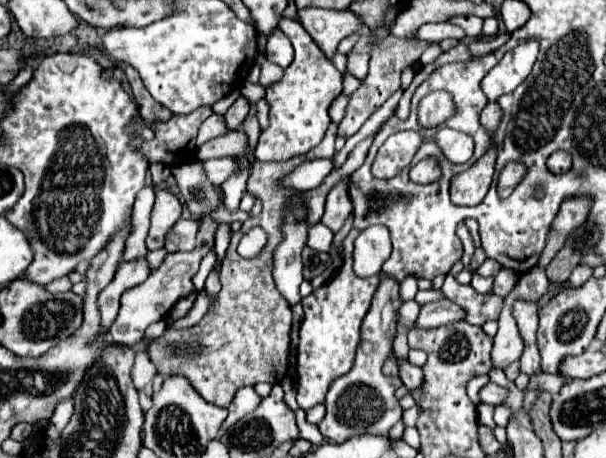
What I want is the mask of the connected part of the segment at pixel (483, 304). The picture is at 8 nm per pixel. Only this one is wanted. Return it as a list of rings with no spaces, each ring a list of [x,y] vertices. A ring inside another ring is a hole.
[[[448,276],[444,280],[442,292],[446,294],[448,300],[454,304],[462,306],[468,312],[466,322],[482,326],[486,320],[498,320],[498,314],[504,303],[501,296],[492,296],[492,294],[476,294],[472,286],[462,286],[456,282],[454,276]]]

